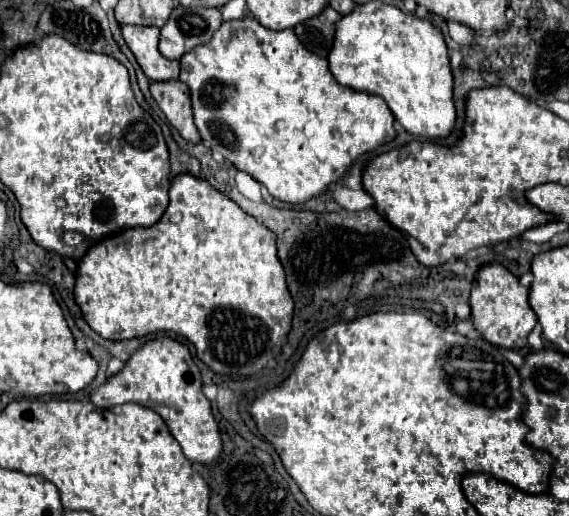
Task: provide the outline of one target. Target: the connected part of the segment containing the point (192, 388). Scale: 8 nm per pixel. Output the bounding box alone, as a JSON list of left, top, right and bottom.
[91,338,223,464]

